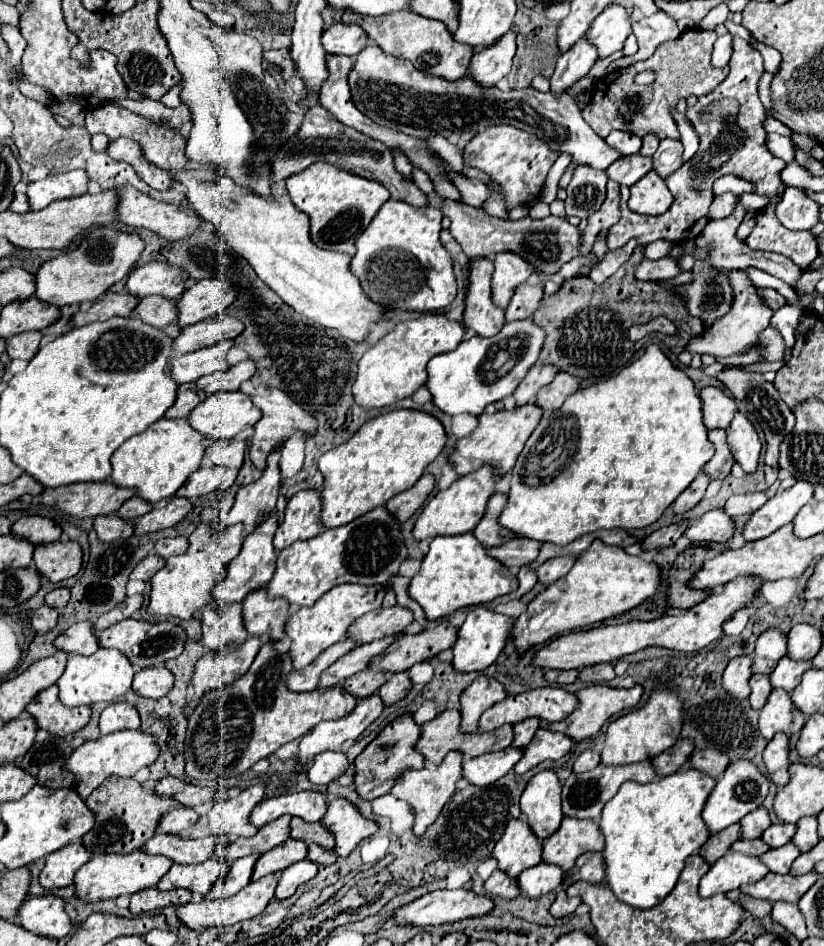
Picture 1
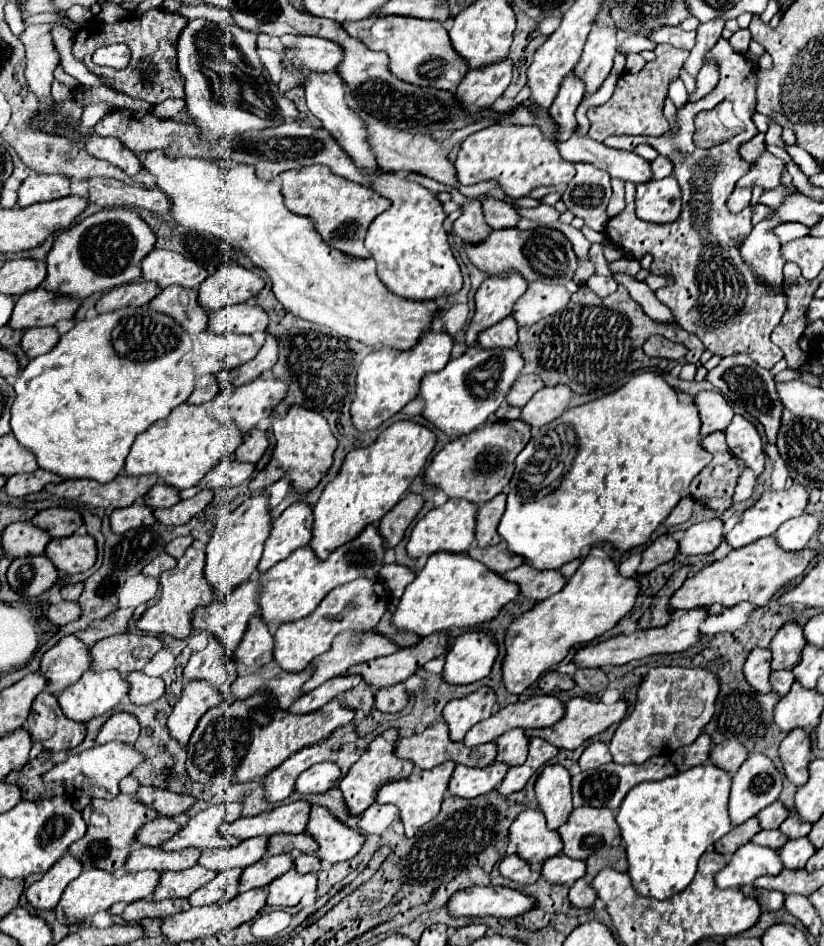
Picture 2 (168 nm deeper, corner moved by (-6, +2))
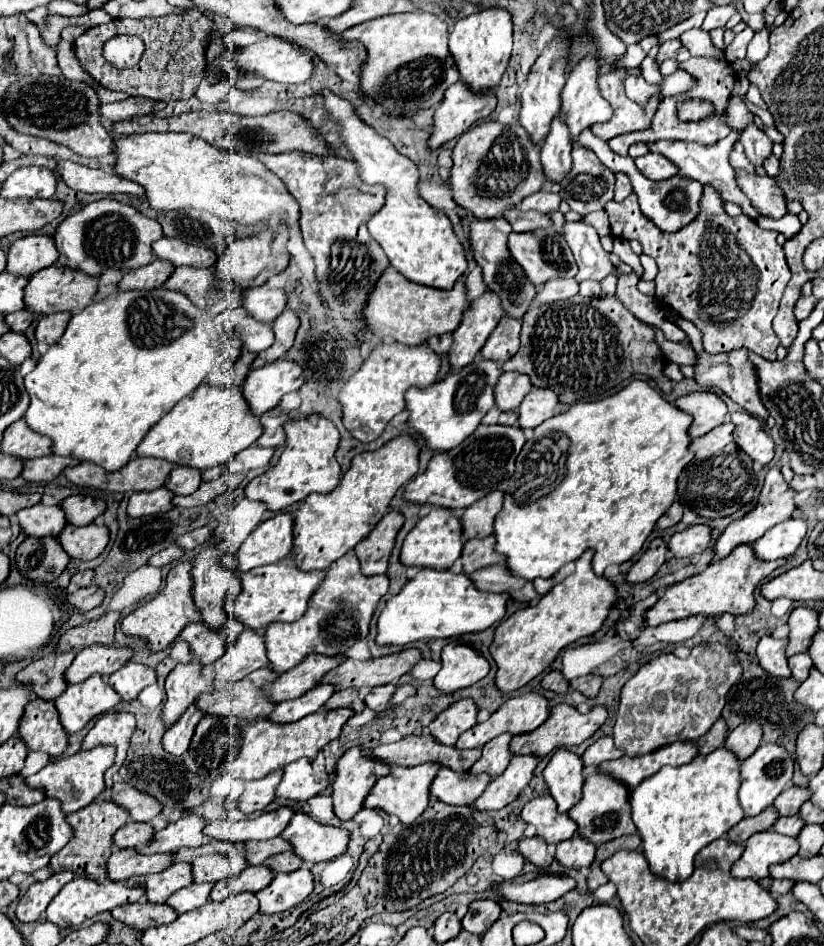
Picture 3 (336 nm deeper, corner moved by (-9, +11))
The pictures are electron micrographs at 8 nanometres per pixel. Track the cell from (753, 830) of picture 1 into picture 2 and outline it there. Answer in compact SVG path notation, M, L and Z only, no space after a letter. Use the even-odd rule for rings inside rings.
M781 801L771 803L769 807L765 807L765 809L757 815L757 819L759 819L759 823L761 823L763 829L779 829L779 825L781 825L787 817L789 817L789 811L785 809L785 805L783 805Z

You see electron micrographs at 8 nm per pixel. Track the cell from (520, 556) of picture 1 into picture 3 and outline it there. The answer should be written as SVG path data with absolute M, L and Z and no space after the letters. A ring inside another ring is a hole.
M494 536L466 540L460 560L462 560L466 574L472 574L472 572L492 566L492 564L504 564L504 556L496 552L496 538Z

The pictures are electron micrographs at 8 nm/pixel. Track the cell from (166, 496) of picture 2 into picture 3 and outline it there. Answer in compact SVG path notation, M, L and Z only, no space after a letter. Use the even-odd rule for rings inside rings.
M178 466L170 472L168 480L166 480L166 488L172 492L172 494L192 494L196 492L196 488L200 486L200 472L194 470L194 468L184 468L184 466Z

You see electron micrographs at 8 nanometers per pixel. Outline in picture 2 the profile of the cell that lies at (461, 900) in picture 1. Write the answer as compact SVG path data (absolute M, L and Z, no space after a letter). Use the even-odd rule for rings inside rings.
M469 887L457 891L447 909L455 917L517 917L535 907L535 897L509 887Z

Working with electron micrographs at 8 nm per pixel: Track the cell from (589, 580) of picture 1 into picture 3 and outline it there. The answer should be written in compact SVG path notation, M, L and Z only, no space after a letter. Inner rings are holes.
M586 550L584 556L576 560L574 574L564 578L564 582L558 582L538 604L516 610L496 628L490 652L498 664L496 686L502 692L514 692L528 684L554 662L562 648L580 638L592 636L608 618L610 608L618 600L618 590L610 580L594 574L592 556L594 550Z

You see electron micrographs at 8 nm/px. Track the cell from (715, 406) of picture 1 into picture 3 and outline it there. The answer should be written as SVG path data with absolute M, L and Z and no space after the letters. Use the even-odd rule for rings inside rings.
M710 390L686 394L676 400L676 406L694 416L694 422L690 426L690 438L708 434L712 428L720 426L724 422L724 416L728 414L724 400Z

